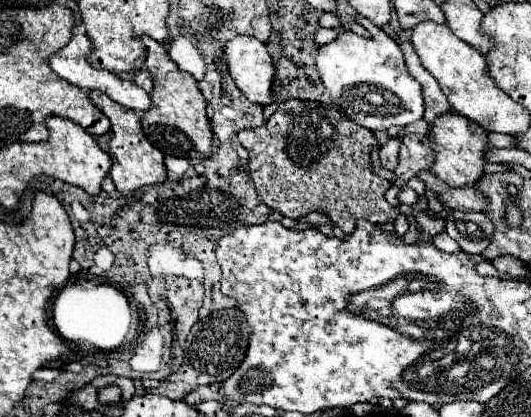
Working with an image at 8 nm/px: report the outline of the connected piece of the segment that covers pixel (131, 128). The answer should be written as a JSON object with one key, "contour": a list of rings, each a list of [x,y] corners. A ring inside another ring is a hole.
{"contour":[[[88,91],[90,101],[110,119],[110,131],[104,133],[102,137],[96,137],[96,143],[110,155],[112,159],[112,167],[110,167],[110,177],[116,185],[116,189],[122,195],[128,195],[132,191],[136,191],[138,187],[144,185],[156,185],[156,183],[164,183],[166,179],[166,167],[164,167],[164,155],[162,151],[158,151],[156,147],[152,147],[148,143],[148,139],[142,133],[142,125],[140,125],[140,117],[110,101],[110,97],[104,97],[104,93],[96,93],[96,91]]]}

